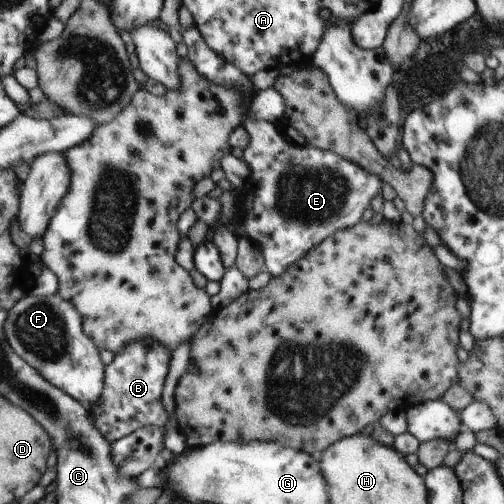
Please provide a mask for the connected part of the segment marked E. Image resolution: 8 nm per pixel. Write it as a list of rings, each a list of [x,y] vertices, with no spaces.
[[[247,114],[243,126],[250,134],[249,146],[245,148],[243,158],[250,170],[246,182],[253,184],[253,190],[245,194],[245,204],[240,211],[236,232],[239,239],[247,237],[264,251],[266,270],[272,278],[281,278],[298,260],[309,255],[327,237],[357,224],[361,214],[369,206],[371,198],[379,194],[382,179],[336,152],[326,151],[307,143],[297,145],[289,142],[281,133],[281,125],[256,121]]]

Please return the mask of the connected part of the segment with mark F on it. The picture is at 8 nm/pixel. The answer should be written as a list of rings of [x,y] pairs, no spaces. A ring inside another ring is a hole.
[[[32,293],[26,295],[8,311],[6,334],[15,352],[19,352],[18,355],[42,373],[42,376],[51,381],[51,384],[68,392],[79,402],[91,404],[102,398],[103,389],[106,386],[106,364],[103,364],[99,356],[100,350],[94,340],[87,336],[84,322],[78,308],[75,308],[71,301],[65,300],[59,293],[48,297],[40,297]]]

